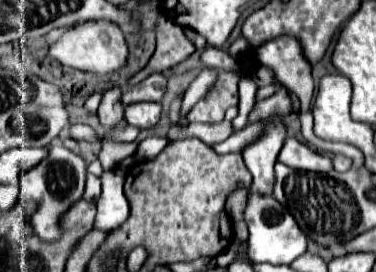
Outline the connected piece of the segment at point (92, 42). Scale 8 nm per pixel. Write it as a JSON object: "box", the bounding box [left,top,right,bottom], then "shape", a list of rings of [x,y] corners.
{"box":[49,22,129,74],"shape":[[[83,22],[77,24],[73,30],[69,30],[59,42],[55,42],[49,48],[49,54],[59,60],[63,66],[81,70],[81,72],[93,72],[93,74],[111,74],[121,70],[127,64],[129,50],[127,40],[117,24],[113,22]]]}

